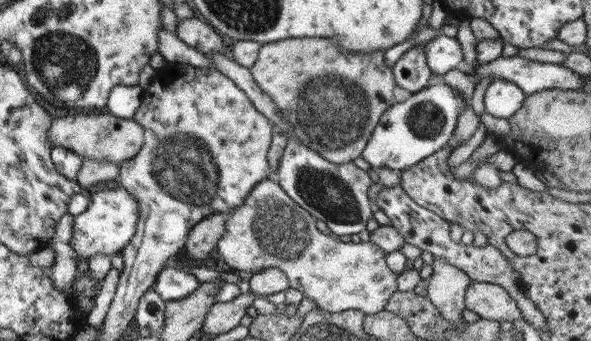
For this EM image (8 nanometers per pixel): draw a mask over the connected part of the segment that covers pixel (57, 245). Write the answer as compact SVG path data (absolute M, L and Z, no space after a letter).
M72 214L62 216L57 223L55 236L48 245L54 249L54 254L56 254L55 262L50 267L51 276L55 286L64 293L71 288L77 277L77 254L70 245L74 220L75 216Z

